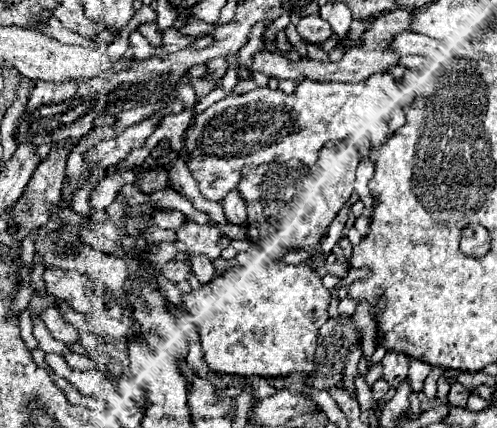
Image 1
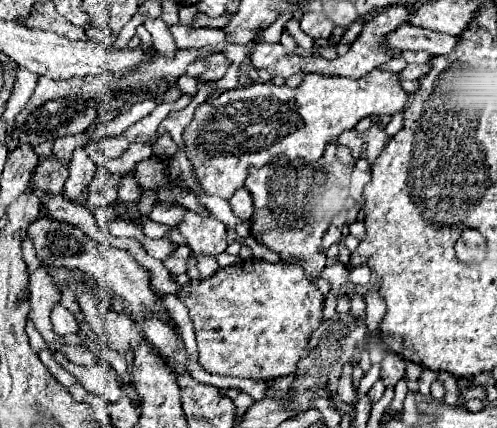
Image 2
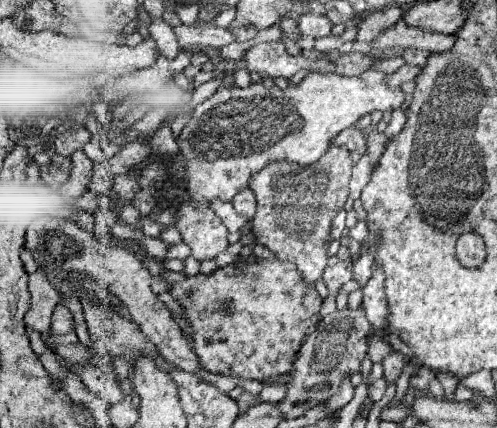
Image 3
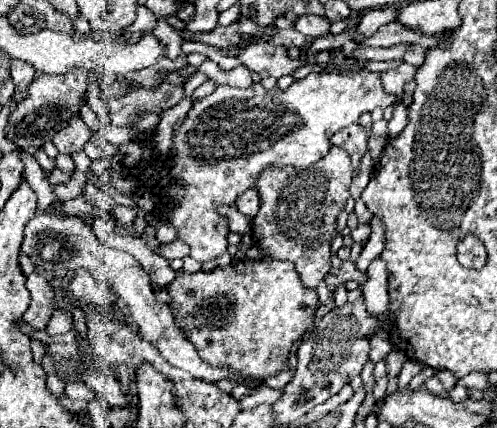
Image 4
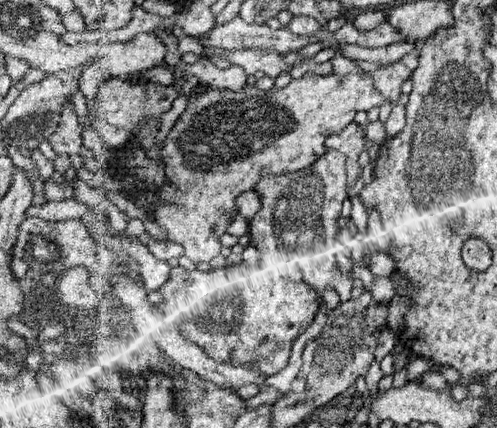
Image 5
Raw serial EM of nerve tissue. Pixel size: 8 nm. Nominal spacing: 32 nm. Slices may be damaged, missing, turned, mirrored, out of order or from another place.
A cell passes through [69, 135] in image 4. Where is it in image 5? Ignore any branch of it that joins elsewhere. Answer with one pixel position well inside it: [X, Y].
[68, 141]

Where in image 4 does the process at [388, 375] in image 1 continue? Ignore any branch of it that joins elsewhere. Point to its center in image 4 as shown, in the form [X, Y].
[395, 358]

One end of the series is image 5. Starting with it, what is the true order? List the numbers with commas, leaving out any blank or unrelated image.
5, 4, 3, 2, 1

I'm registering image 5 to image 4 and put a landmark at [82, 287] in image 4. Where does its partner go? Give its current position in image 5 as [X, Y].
[78, 289]

